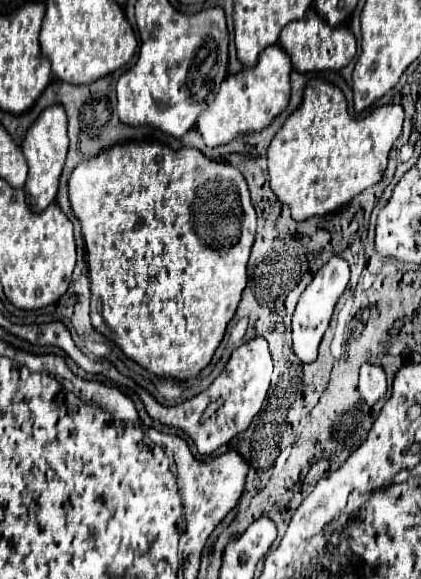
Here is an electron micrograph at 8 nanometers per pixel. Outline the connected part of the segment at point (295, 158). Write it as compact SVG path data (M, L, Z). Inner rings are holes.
M312 80L304 92L304 100L300 108L296 108L282 130L274 136L272 144L268 146L268 174L270 186L276 198L292 210L294 220L302 222L310 216L324 216L328 212L336 212L338 208L352 202L368 186L380 182L388 154L402 132L404 110L400 104L386 104L374 108L366 118L352 118L346 110L346 98L342 90L324 80Z

